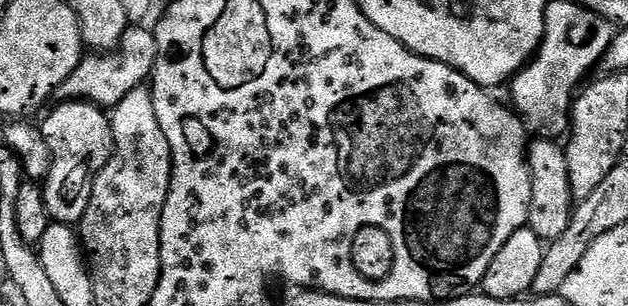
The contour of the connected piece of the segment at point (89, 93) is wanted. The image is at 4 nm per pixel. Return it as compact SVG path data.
M131 26L119 38L119 46L112 52L82 55L79 66L62 81L59 96L65 102L95 104L102 110L112 110L131 90L142 87L152 77L155 66L157 43L150 29L145 26Z

